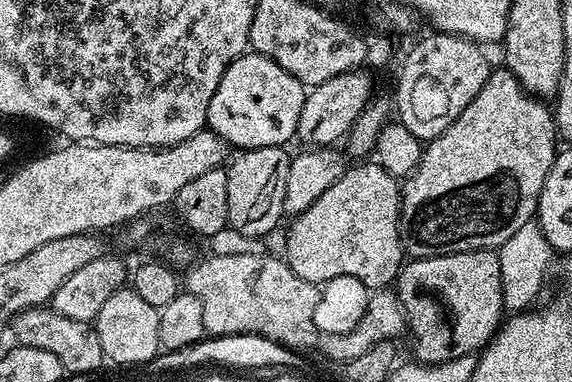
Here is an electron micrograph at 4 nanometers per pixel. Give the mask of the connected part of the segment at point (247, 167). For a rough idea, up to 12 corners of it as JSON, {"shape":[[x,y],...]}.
{"shape":[[249,147],[226,167],[231,230],[268,235],[284,215],[290,158]]}

